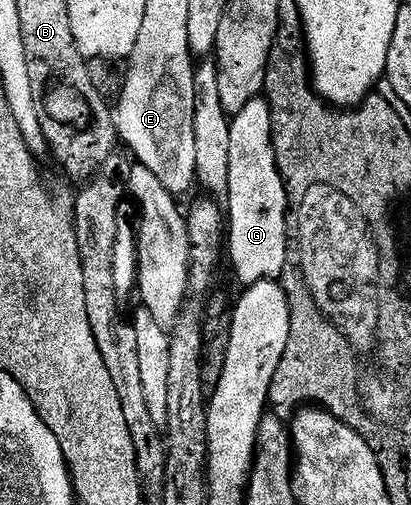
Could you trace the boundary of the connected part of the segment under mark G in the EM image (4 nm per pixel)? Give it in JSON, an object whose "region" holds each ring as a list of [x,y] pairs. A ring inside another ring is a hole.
{"region":[[[257,99],[246,103],[242,111],[231,118],[230,127],[230,179],[228,180],[228,196],[226,198],[226,257],[232,260],[232,269],[236,277],[241,281],[241,286],[256,285],[259,281],[274,281],[284,276],[286,267],[286,255],[288,254],[288,196],[282,175],[276,166],[276,156],[272,146],[272,108],[268,106],[267,100]]]}

